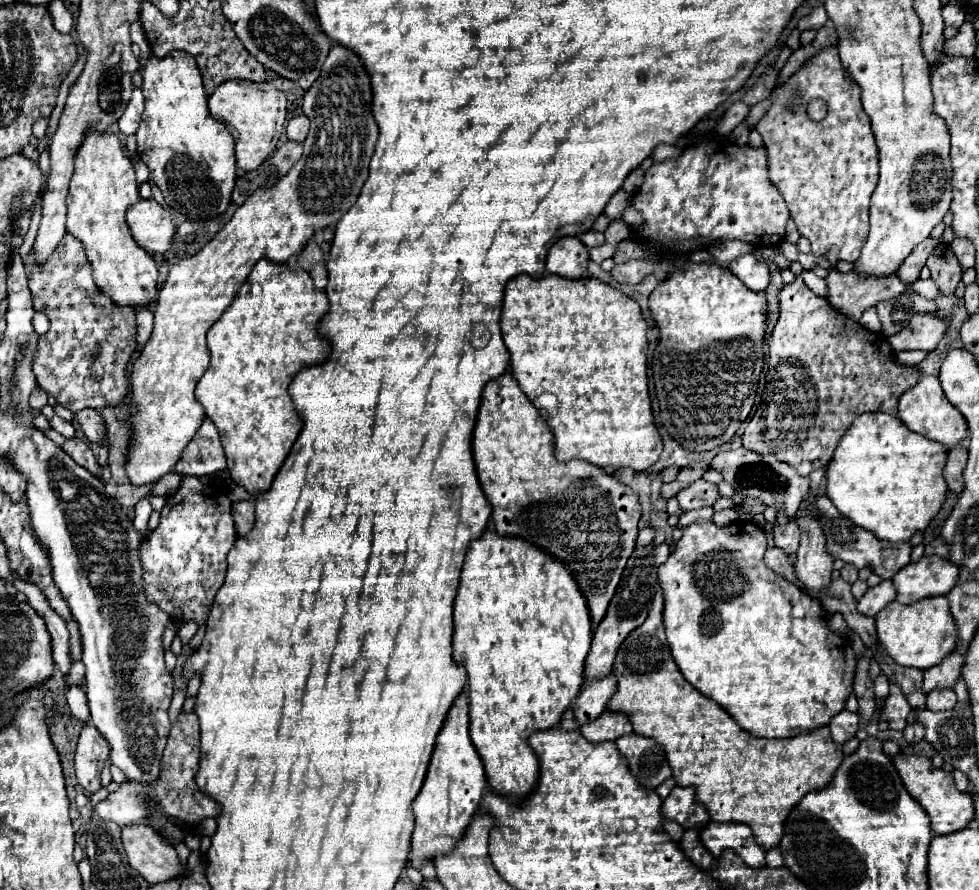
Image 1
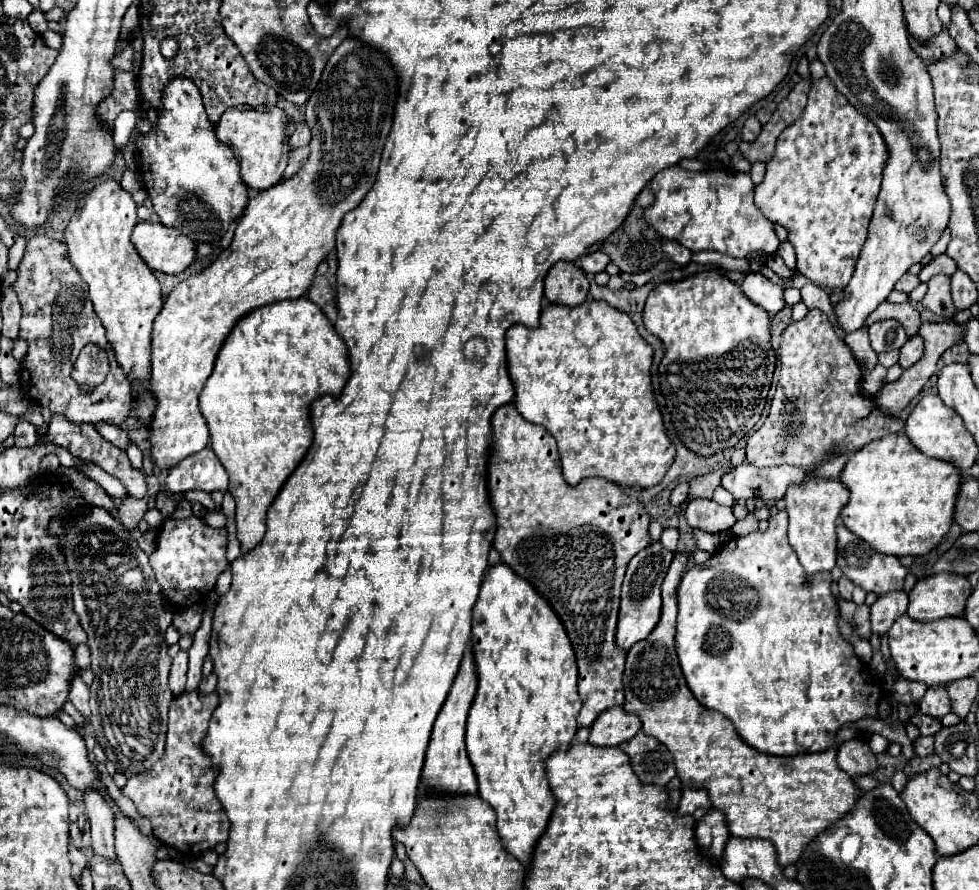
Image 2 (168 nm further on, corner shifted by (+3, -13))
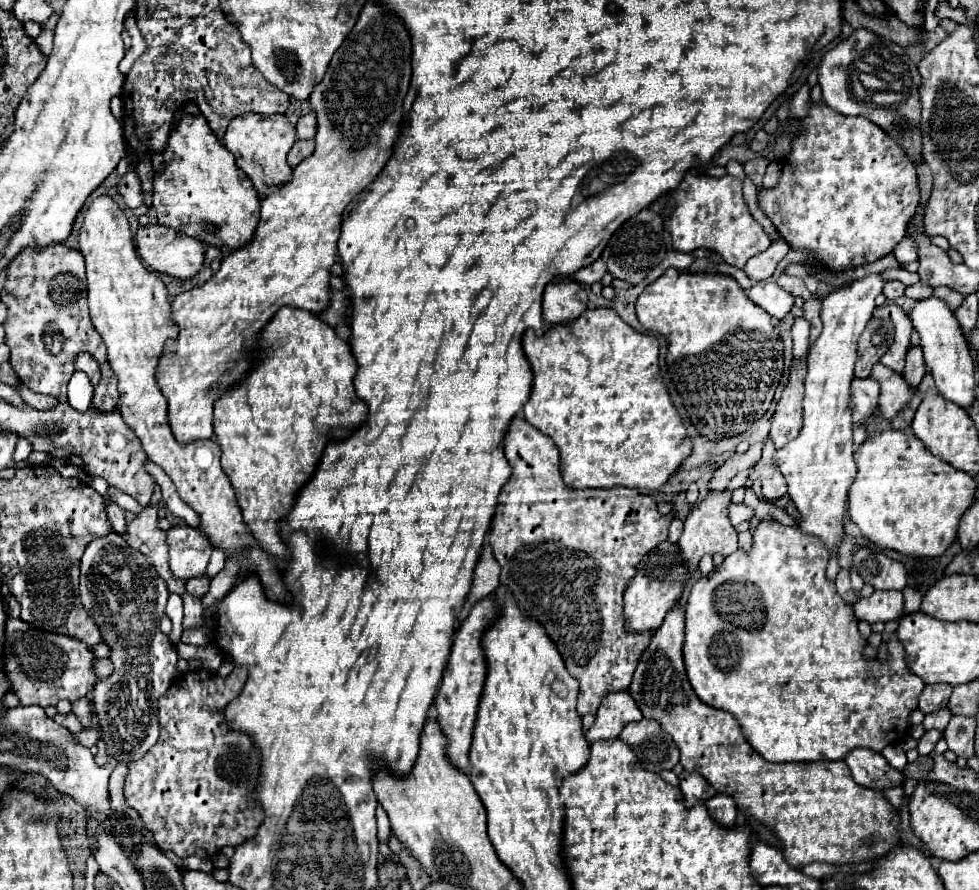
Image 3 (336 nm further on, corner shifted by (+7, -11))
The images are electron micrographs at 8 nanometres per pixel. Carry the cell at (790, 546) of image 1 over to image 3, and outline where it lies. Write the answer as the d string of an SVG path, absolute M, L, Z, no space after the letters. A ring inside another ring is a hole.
M767 517L753 531L751 549L749 551L737 549L735 553L727 555L725 561L721 565L717 565L707 577L701 577L691 587L691 593L689 593L689 599L687 599L687 605L685 605L683 661L685 661L687 677L689 677L689 683L695 691L695 695L703 703L707 703L715 709L725 709L727 713L735 715L735 719L739 721L739 725L743 729L745 739L767 761L775 761L775 763L821 761L821 759L833 761L833 759L843 759L843 755L849 753L855 747L867 747L867 749L873 749L873 751L881 751L885 745L889 745L893 741L899 741L901 737L907 735L905 733L909 729L907 717L913 709L917 709L917 699L919 699L919 695L925 687L925 683L907 669L905 659L903 659L903 647L901 647L901 643L897 641L895 635L891 635L891 639L889 639L889 659L885 663L879 663L877 659L873 659L873 663L871 663L869 659L865 659L861 655L867 641L857 631L857 617L853 613L853 607L849 607L837 595L835 585L827 581L827 577L825 577L827 563L829 563L829 553L827 553L825 545L819 539L803 535L803 533L795 531L795 527L785 527L777 519Z

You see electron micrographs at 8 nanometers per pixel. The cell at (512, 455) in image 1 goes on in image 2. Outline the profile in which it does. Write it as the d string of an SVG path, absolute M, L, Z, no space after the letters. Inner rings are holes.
M503 405L493 415L493 435L495 445L489 461L489 493L497 515L493 547L501 555L501 563L509 565L521 579L531 583L561 619L579 665L579 695L583 707L577 723L581 727L589 727L605 709L623 705L623 671L627 651L615 643L619 593L627 563L635 553L651 545L651 517L637 497L629 495L627 491L623 493L623 487L613 485L611 481L585 479L581 485L571 487L563 479L553 435L547 429L525 421L517 413L515 405Z

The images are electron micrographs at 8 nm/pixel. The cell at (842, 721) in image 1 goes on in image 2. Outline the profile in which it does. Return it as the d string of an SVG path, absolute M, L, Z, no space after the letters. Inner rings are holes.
M859 739L845 741L837 751L837 761L839 761L839 767L851 777L871 775L877 771L875 753L869 749L865 741L859 741Z

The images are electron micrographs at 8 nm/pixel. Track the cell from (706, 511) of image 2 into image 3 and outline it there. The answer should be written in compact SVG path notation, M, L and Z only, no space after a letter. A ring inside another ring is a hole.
M735 503L729 505L729 521L733 527L737 527L739 523L743 523L745 519L751 519L751 517L753 517L753 509L749 509L745 505L735 505Z

